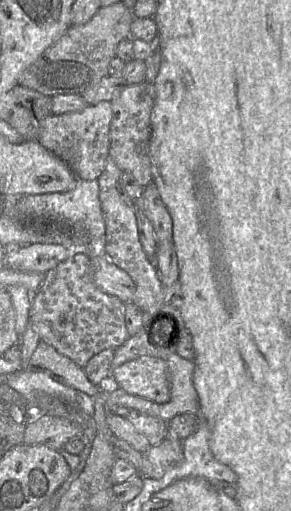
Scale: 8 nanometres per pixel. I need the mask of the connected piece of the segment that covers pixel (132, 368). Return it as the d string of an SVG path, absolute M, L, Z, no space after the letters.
M141 357L120 365L111 372L110 385L156 404L170 400L168 366L160 358Z

